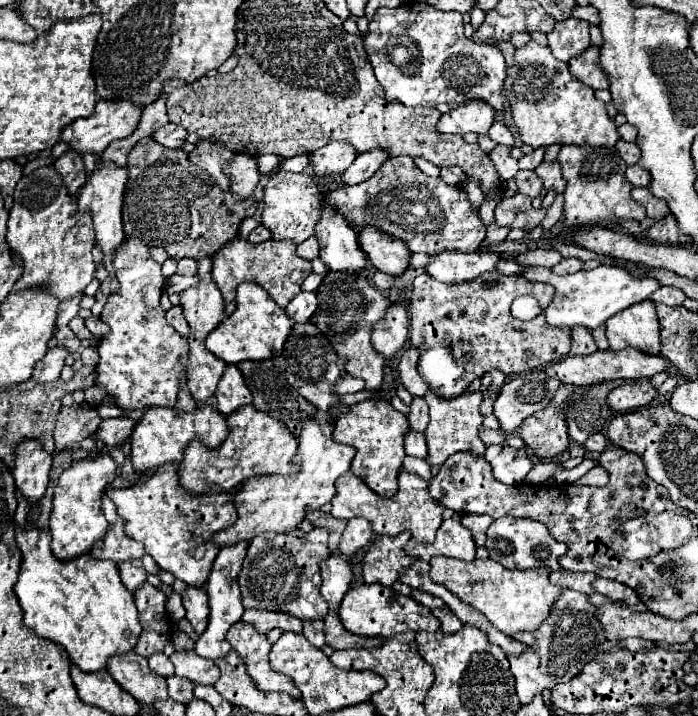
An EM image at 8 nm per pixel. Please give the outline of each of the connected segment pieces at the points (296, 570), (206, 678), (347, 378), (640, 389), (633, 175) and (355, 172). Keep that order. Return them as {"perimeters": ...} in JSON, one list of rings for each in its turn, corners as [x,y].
{"perimeters":[[[[315,527],[309,533],[295,529],[295,533],[261,533],[249,545],[249,553],[239,573],[239,587],[245,609],[283,611],[301,621],[323,619],[327,615],[327,601],[321,597],[321,569],[319,563],[329,557],[327,529]]],[[[177,649],[171,657],[171,663],[175,665],[175,675],[189,679],[193,683],[203,683],[203,685],[213,685],[219,679],[219,669],[211,659],[199,657],[193,649]]],[[[343,373],[343,375],[339,377],[339,381],[337,381],[335,393],[339,393],[339,395],[345,395],[345,393],[357,393],[357,391],[363,391],[363,389],[365,389],[363,381],[359,381],[359,379],[351,377],[349,373]]],[[[637,379],[635,383],[623,383],[621,387],[613,389],[607,397],[607,403],[613,411],[635,411],[639,407],[649,405],[657,397],[657,389],[651,385],[649,379]]],[[[631,165],[625,171],[625,177],[635,185],[635,187],[647,187],[651,175],[647,173],[647,169],[643,169],[641,165]]],[[[373,149],[357,155],[355,163],[343,173],[343,185],[357,185],[367,181],[387,159],[389,159],[387,153],[381,149]]]]}

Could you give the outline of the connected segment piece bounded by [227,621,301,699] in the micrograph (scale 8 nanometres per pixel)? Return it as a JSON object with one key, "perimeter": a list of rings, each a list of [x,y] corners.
{"perimeter":[[[237,621],[229,631],[227,631],[227,641],[239,655],[245,659],[247,673],[253,677],[257,683],[257,689],[263,691],[285,691],[291,697],[301,697],[299,689],[287,675],[279,675],[269,667],[269,649],[271,641],[267,639],[267,633],[259,633],[255,625]]]}

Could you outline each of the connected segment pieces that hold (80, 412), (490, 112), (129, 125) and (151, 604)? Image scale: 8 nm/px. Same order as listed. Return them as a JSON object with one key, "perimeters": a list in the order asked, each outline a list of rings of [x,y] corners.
{"perimeters":[[[[73,403],[71,407],[61,407],[53,429],[53,439],[57,443],[57,449],[59,451],[69,449],[81,443],[99,427],[99,423],[101,423],[101,417],[97,413],[95,403],[93,403],[93,409],[81,403]]],[[[469,101],[441,115],[437,123],[437,133],[477,133],[483,135],[491,129],[495,121],[495,109],[483,101]]],[[[99,101],[93,115],[87,119],[77,119],[73,125],[65,127],[61,133],[61,141],[67,141],[69,147],[77,153],[97,153],[101,155],[111,141],[123,139],[133,133],[133,129],[139,125],[143,107],[135,105],[133,101]]],[[[145,581],[139,589],[135,589],[133,595],[139,609],[139,621],[143,625],[135,653],[149,657],[155,651],[163,651],[173,635],[173,625],[165,609],[165,593],[157,591],[151,583]]]]}

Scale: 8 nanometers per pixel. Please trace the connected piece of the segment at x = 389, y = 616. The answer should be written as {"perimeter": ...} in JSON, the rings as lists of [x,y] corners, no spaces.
{"perimeter":[[[359,585],[353,587],[345,593],[339,609],[339,617],[343,627],[349,633],[363,635],[363,637],[385,637],[389,639],[391,635],[405,633],[405,631],[439,631],[439,619],[433,617],[431,609],[425,609],[423,605],[415,603],[411,597],[403,597],[403,603],[399,601],[401,597],[395,595],[391,589],[383,585]]]}

